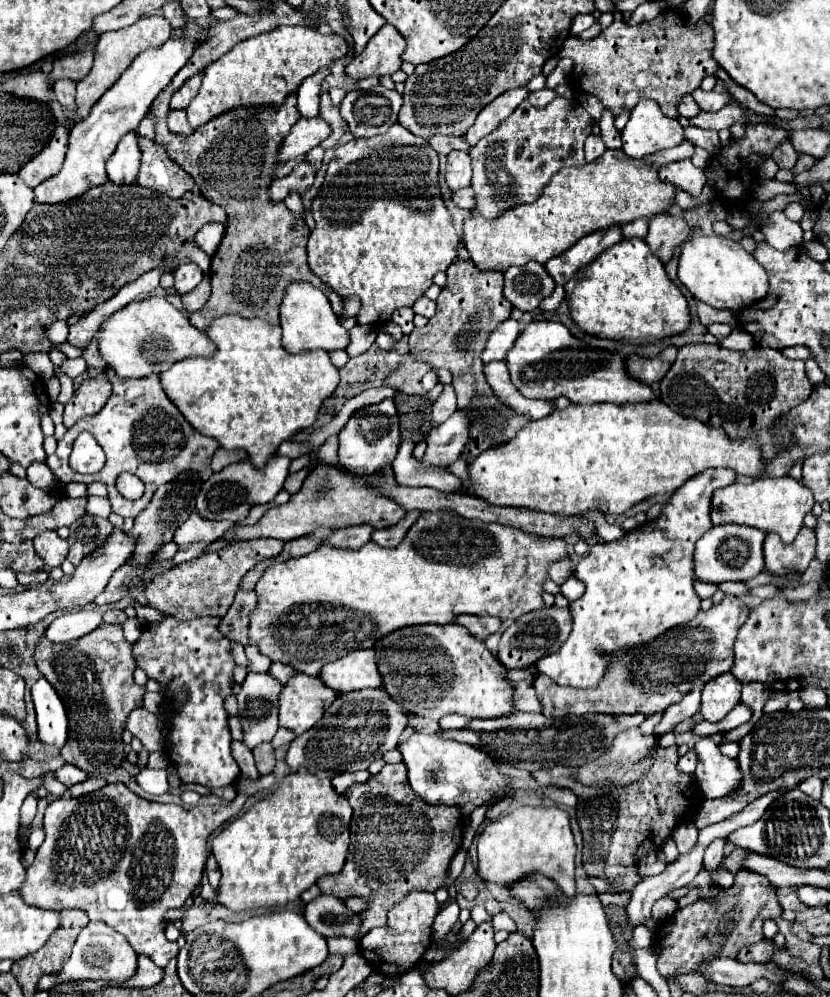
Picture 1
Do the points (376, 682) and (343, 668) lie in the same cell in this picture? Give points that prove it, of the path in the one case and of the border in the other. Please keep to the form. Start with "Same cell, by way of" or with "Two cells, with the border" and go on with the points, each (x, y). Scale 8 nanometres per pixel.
Same cell, by way of (360, 672)

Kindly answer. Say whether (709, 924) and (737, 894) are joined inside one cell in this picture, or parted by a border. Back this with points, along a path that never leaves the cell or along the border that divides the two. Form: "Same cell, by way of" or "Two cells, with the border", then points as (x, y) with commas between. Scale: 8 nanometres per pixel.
Same cell, by way of (721, 910)

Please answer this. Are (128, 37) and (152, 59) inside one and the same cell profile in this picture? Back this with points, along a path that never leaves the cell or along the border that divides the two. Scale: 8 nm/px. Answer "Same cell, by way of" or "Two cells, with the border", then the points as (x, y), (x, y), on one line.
Two cells, with the border (107, 92), (130, 68), (134, 59), (137, 59), (148, 49), (160, 47), (160, 45), (165, 44), (170, 39)

